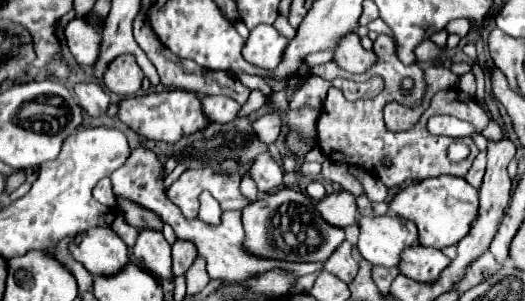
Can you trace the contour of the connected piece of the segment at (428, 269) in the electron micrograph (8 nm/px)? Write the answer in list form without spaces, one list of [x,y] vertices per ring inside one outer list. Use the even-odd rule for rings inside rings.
[[[410,246],[402,252],[402,262],[398,264],[400,274],[416,282],[434,282],[440,272],[450,264],[450,258],[440,250],[430,250],[424,246]]]

